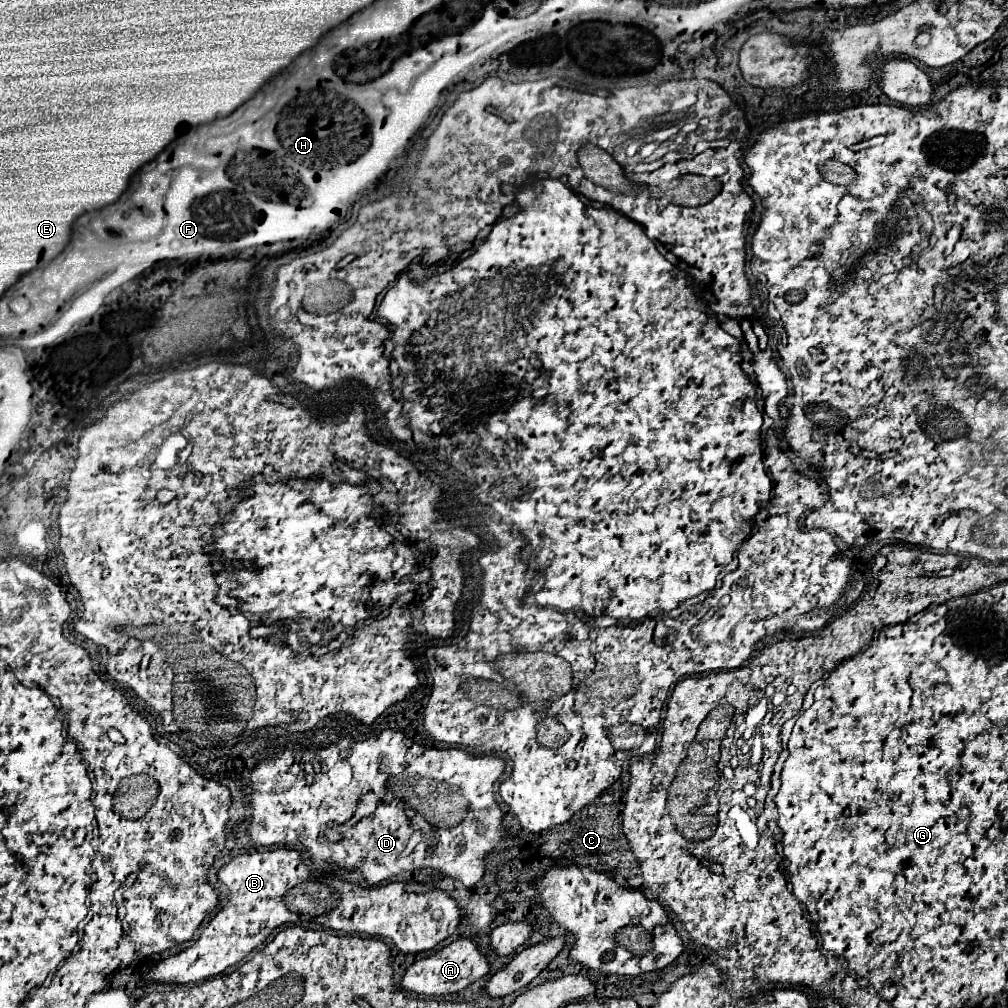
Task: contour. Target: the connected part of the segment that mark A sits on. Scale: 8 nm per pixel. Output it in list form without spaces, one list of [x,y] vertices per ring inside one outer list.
[[[458,939],[452,941],[450,945],[446,945],[444,949],[414,961],[406,973],[402,975],[402,987],[418,993],[418,995],[428,995],[428,997],[436,997],[436,995],[446,995],[446,993],[456,993],[462,991],[466,985],[474,983],[476,979],[484,977],[488,973],[488,961],[486,957],[476,949],[476,945],[468,939]]]

